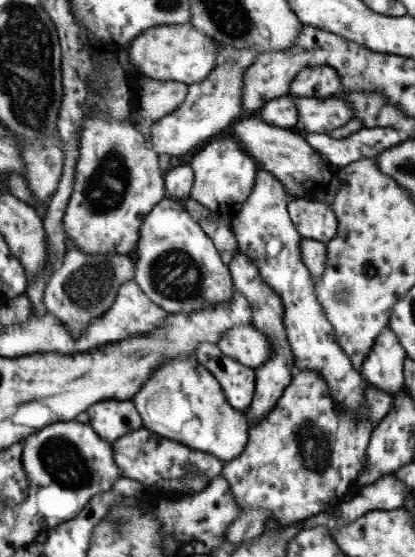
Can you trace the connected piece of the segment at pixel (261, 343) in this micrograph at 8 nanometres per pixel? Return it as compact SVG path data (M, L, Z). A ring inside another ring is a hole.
M250 325L231 327L218 337L216 344L226 357L252 370L270 359L271 343Z

